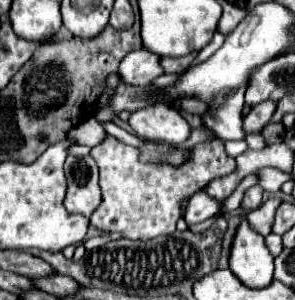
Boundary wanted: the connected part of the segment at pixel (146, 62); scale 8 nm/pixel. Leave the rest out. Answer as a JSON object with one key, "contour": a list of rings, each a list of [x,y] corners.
{"contour":[[[146,48],[130,52],[120,62],[120,80],[132,86],[148,86],[162,74],[164,70],[160,66],[160,56],[152,56],[152,52],[148,52]]]}

